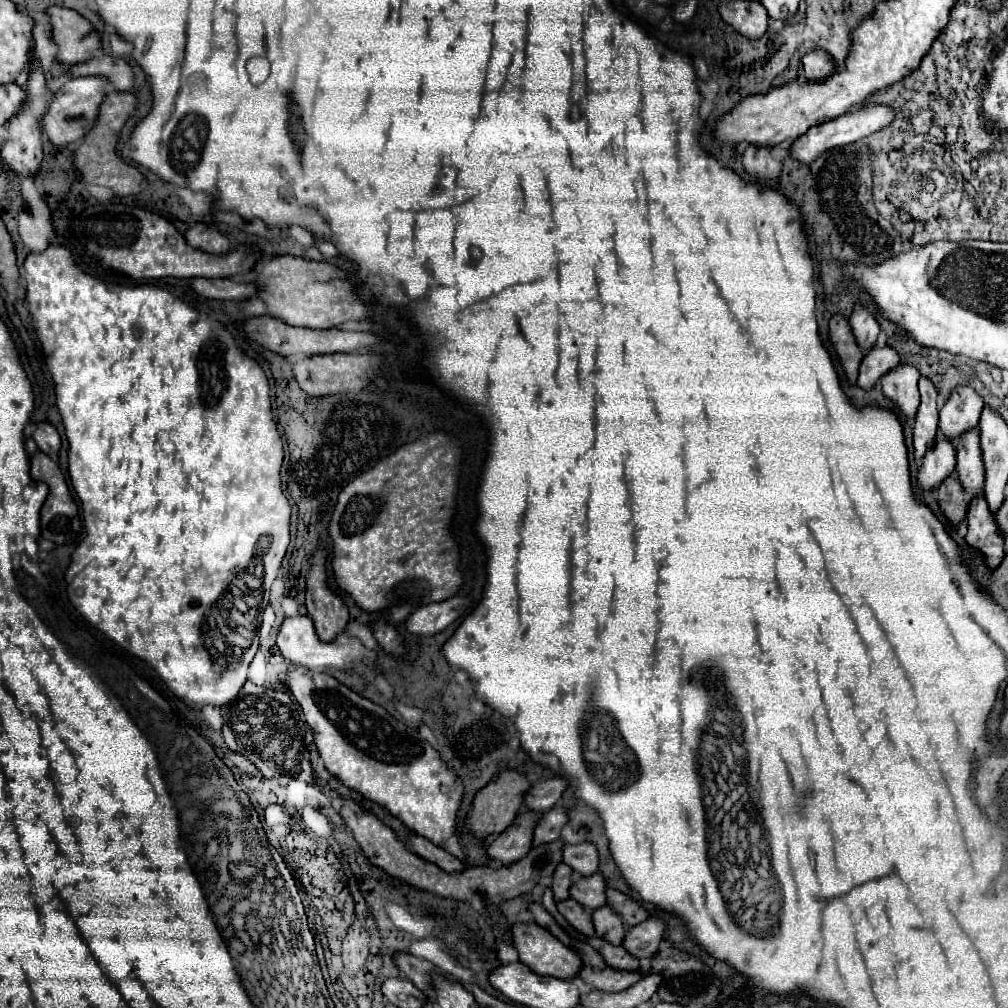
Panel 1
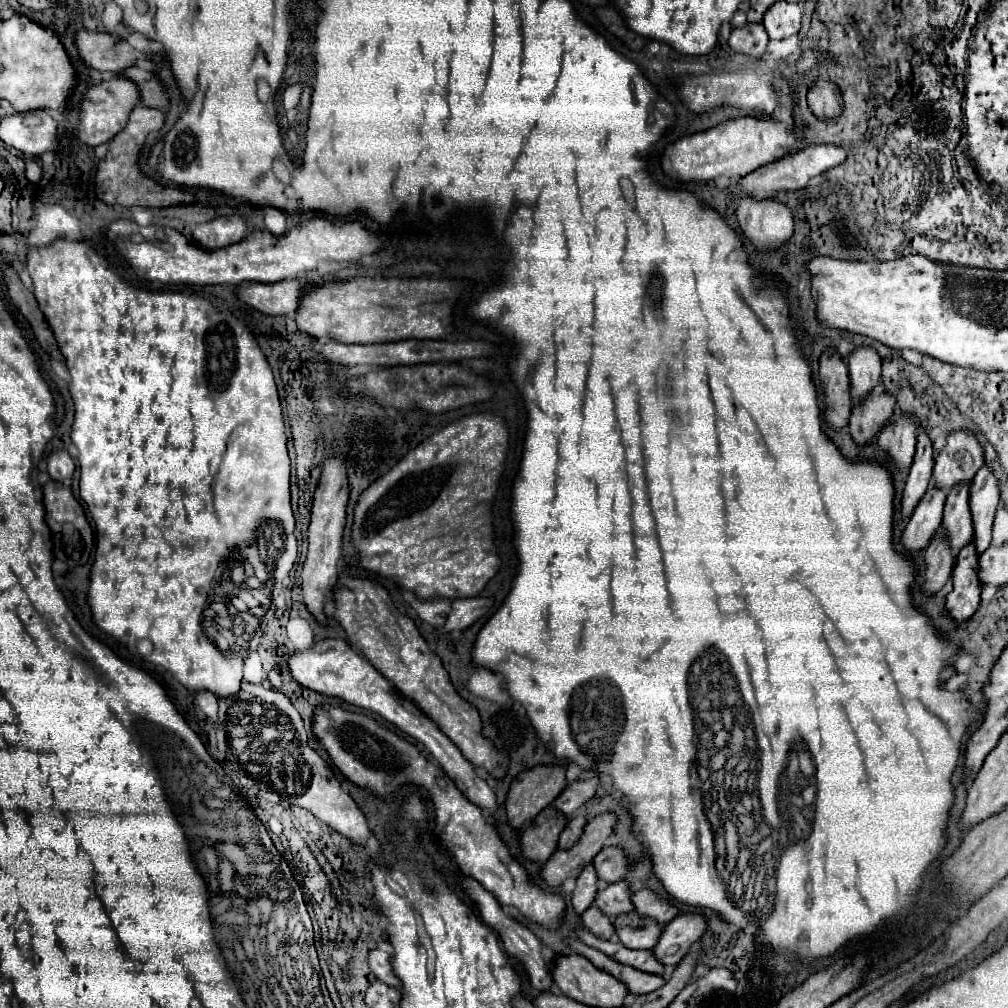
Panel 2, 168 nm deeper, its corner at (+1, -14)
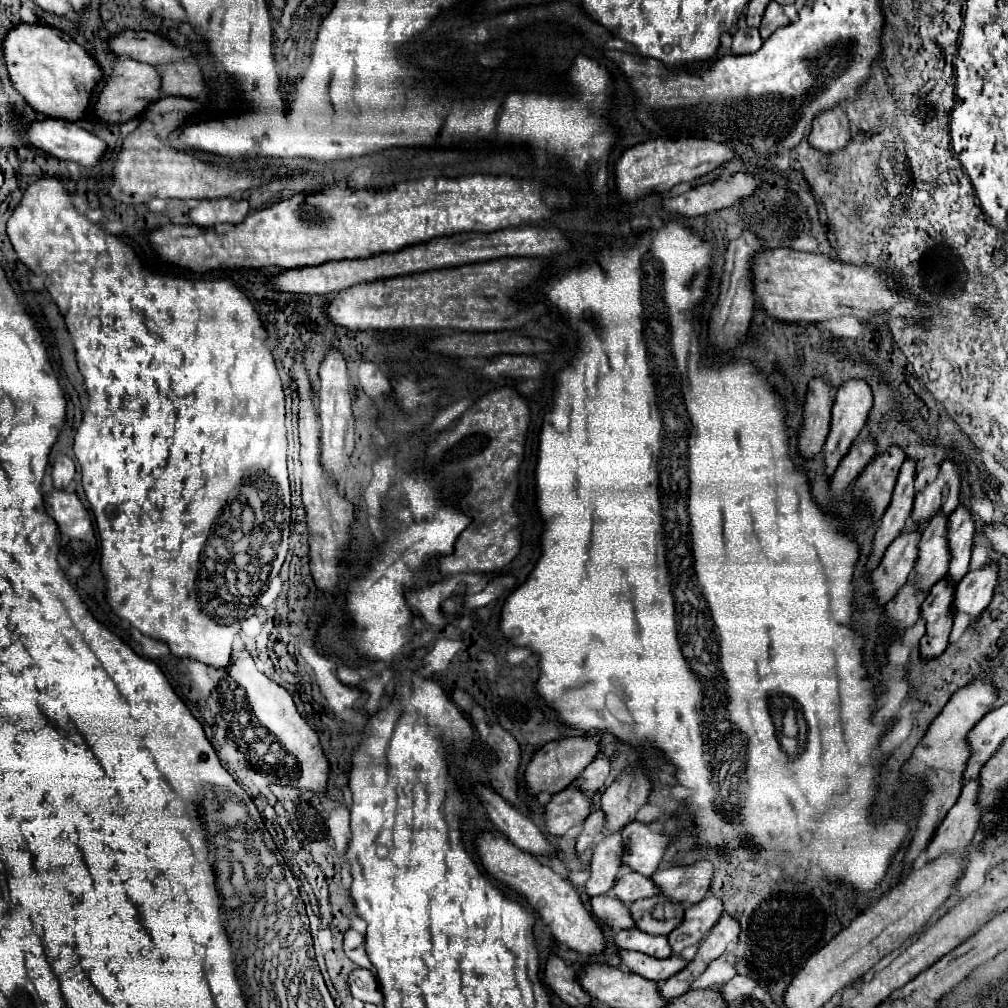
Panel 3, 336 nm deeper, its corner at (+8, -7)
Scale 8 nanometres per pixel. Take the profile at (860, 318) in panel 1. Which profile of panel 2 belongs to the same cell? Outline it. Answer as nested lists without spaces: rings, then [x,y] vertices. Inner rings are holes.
[[[858,346],[848,356],[850,382],[852,382],[852,400],[858,402],[880,382],[880,356],[870,346]]]

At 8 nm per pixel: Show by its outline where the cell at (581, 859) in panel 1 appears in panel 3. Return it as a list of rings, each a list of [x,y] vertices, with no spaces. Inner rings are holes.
[[[639,821],[629,823],[623,829],[623,835],[629,837],[629,849],[623,855],[623,863],[645,877],[651,877],[669,847],[669,837],[665,833],[651,831],[649,825]]]

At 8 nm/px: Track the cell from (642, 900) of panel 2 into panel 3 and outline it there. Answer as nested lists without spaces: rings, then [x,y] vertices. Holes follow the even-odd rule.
[[[697,861],[687,867],[659,869],[651,879],[671,901],[681,901],[685,907],[689,907],[709,895],[713,881],[713,863]]]

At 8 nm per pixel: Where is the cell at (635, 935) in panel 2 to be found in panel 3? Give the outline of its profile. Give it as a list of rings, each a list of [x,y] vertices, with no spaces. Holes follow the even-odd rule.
[[[665,895],[639,899],[629,909],[637,921],[637,927],[651,935],[669,935],[681,925],[685,913],[685,905],[673,905]]]

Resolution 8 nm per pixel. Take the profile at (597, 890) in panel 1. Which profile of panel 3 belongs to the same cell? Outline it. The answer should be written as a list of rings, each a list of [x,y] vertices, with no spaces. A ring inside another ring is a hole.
[[[627,873],[627,875],[619,877],[611,891],[611,895],[621,899],[623,903],[633,903],[643,897],[655,897],[659,893],[661,893],[661,889],[649,877],[643,877],[639,873]]]

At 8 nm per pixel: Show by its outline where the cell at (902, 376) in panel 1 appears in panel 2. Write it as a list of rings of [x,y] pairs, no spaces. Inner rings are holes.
[[[896,410],[890,424],[878,432],[876,440],[878,446],[894,458],[898,468],[910,468],[916,448],[914,416],[902,416],[902,412]]]

